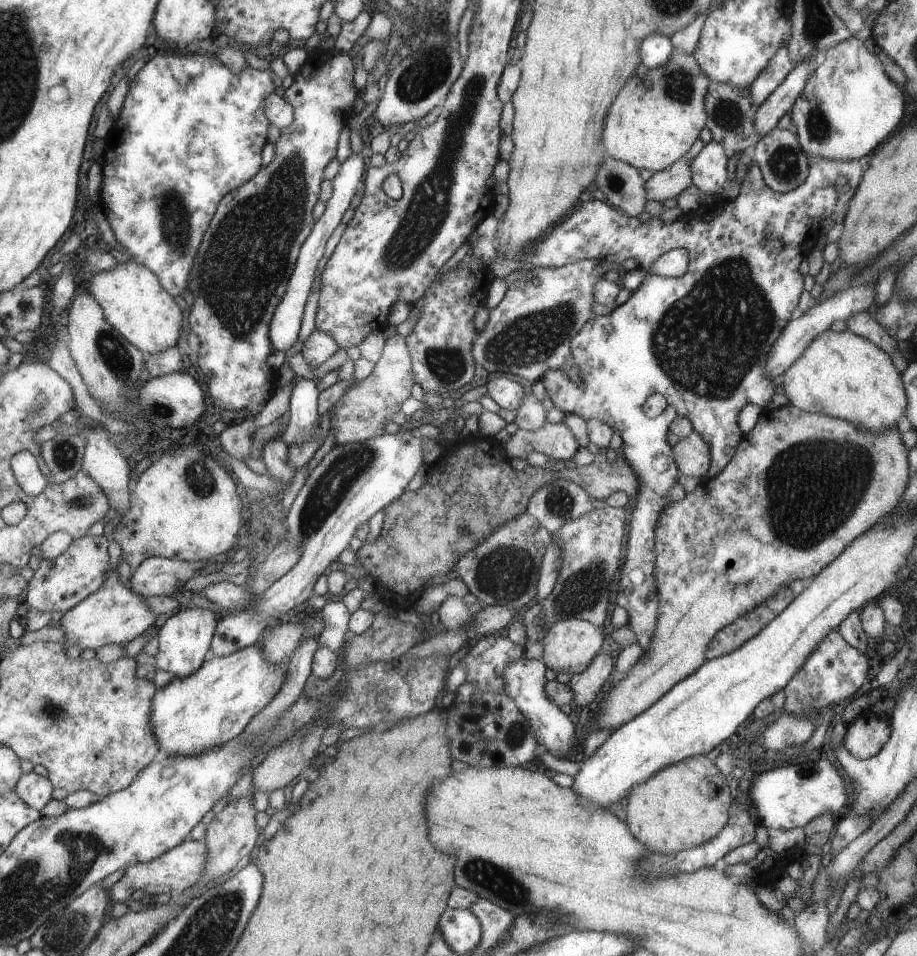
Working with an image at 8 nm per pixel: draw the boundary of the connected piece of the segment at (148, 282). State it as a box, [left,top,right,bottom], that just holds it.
[88,260,182,356]

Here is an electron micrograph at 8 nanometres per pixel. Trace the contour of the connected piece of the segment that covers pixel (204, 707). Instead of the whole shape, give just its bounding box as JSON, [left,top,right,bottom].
[151,644,287,757]

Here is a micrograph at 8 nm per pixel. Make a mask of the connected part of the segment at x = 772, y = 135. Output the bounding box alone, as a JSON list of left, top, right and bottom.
[752,127,809,193]

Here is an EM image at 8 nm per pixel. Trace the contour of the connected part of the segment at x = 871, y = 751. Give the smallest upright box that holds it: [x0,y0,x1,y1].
[842,711,891,760]

